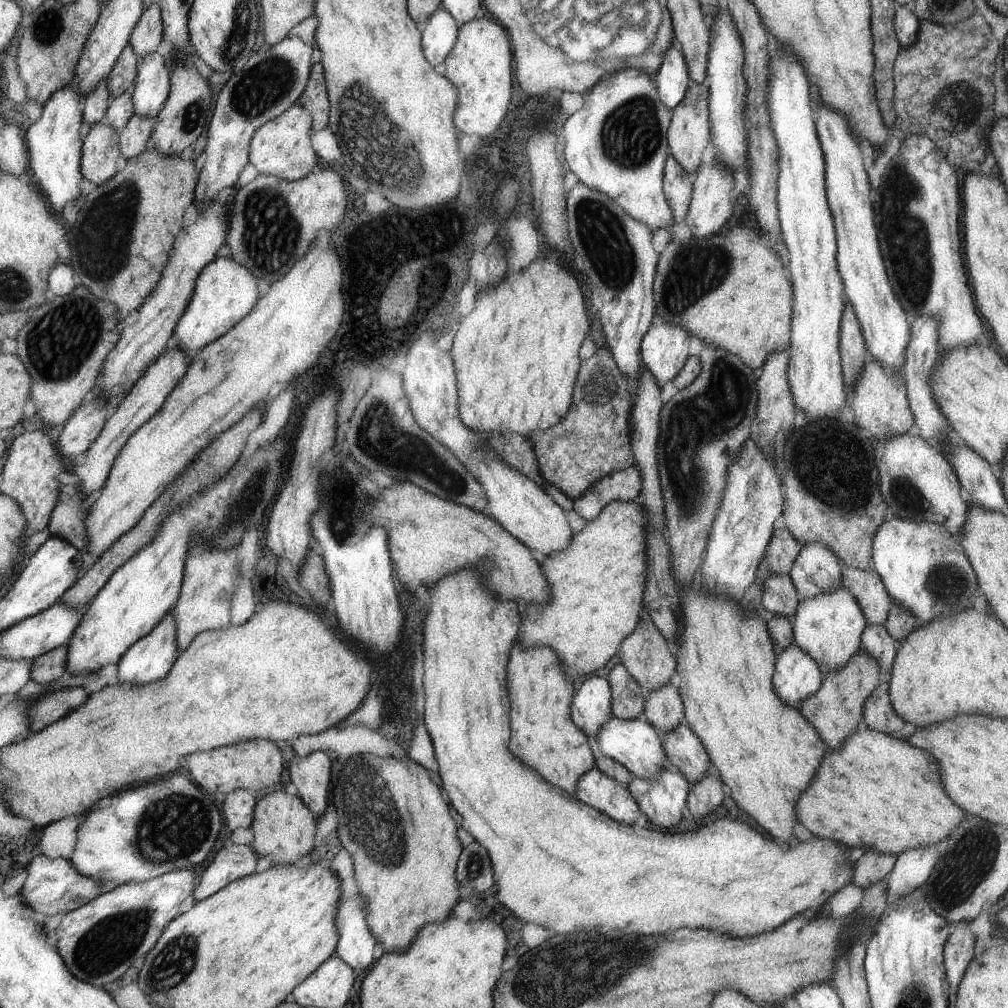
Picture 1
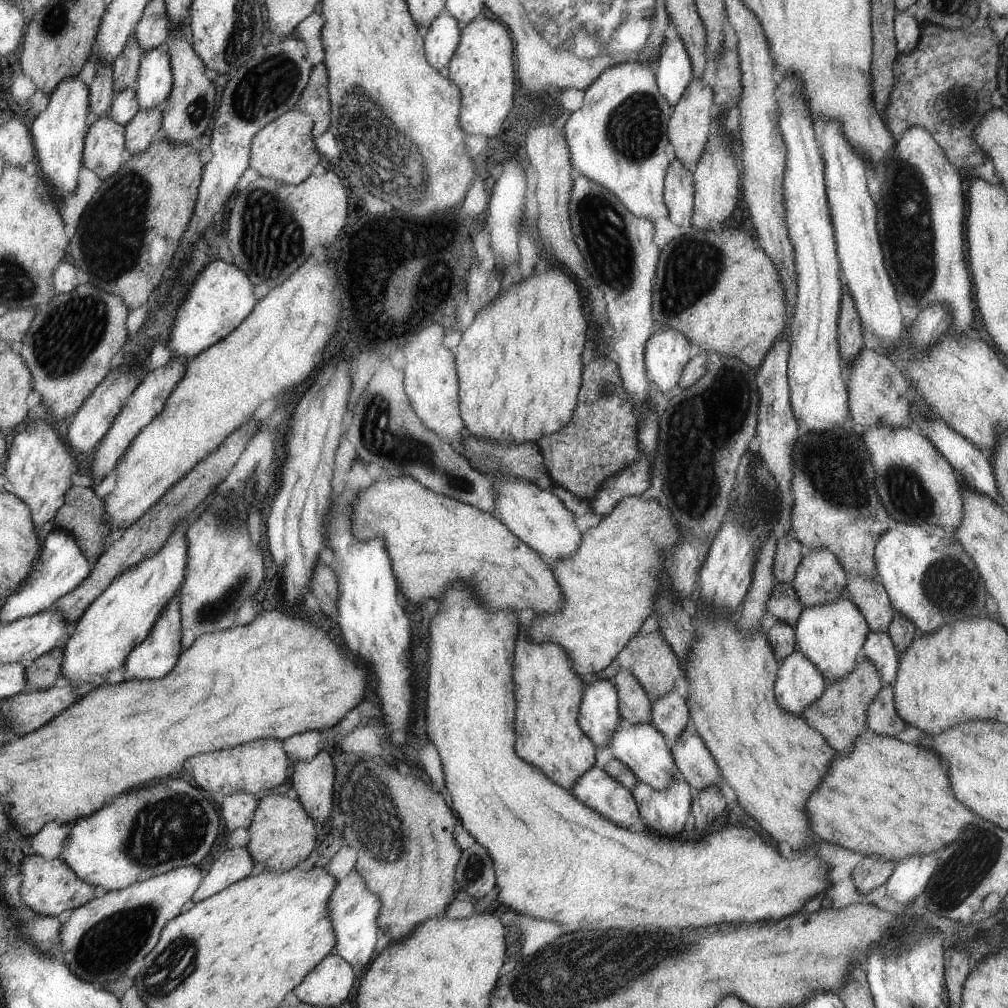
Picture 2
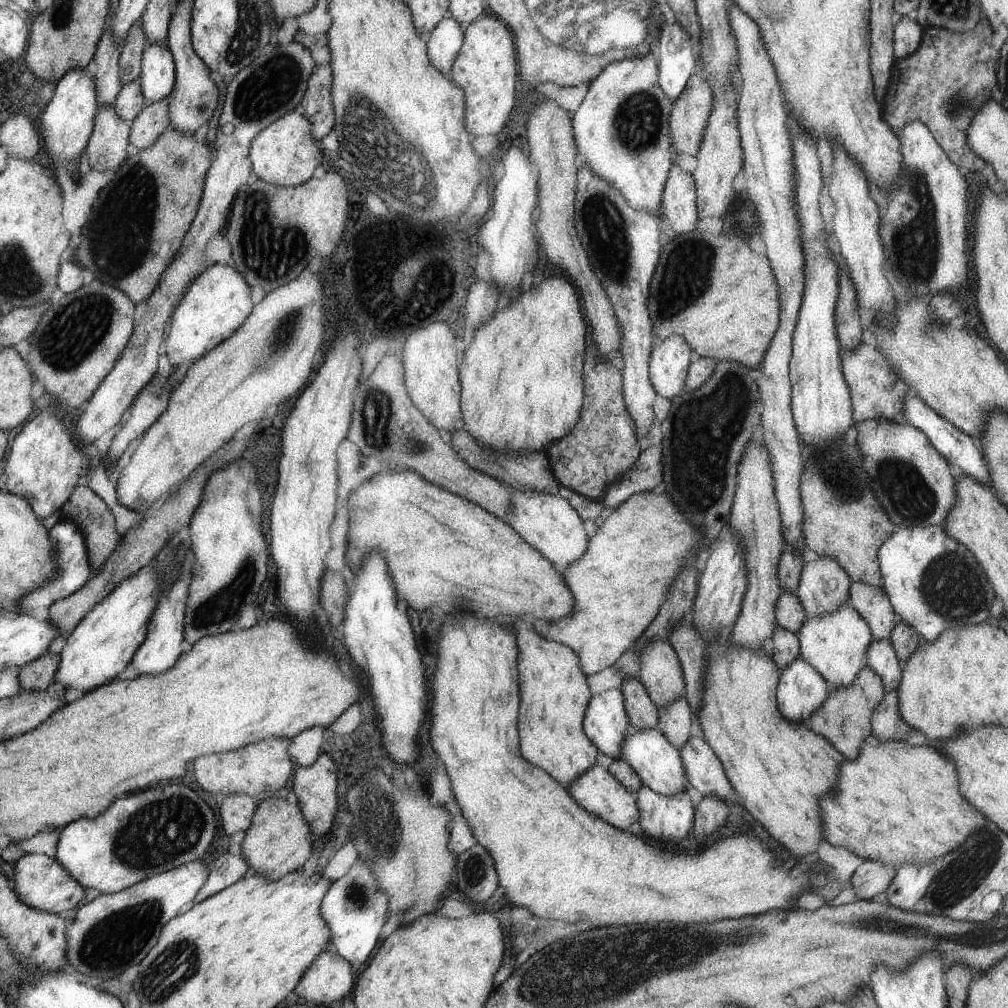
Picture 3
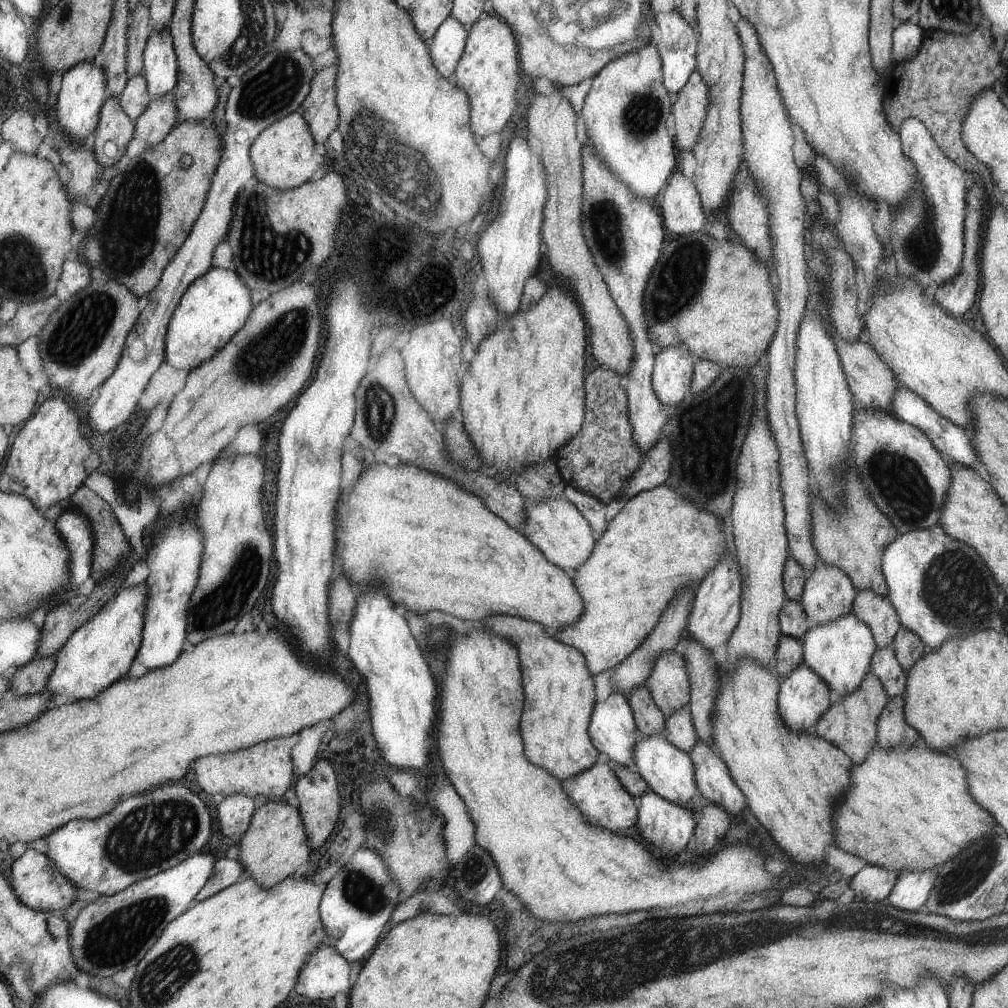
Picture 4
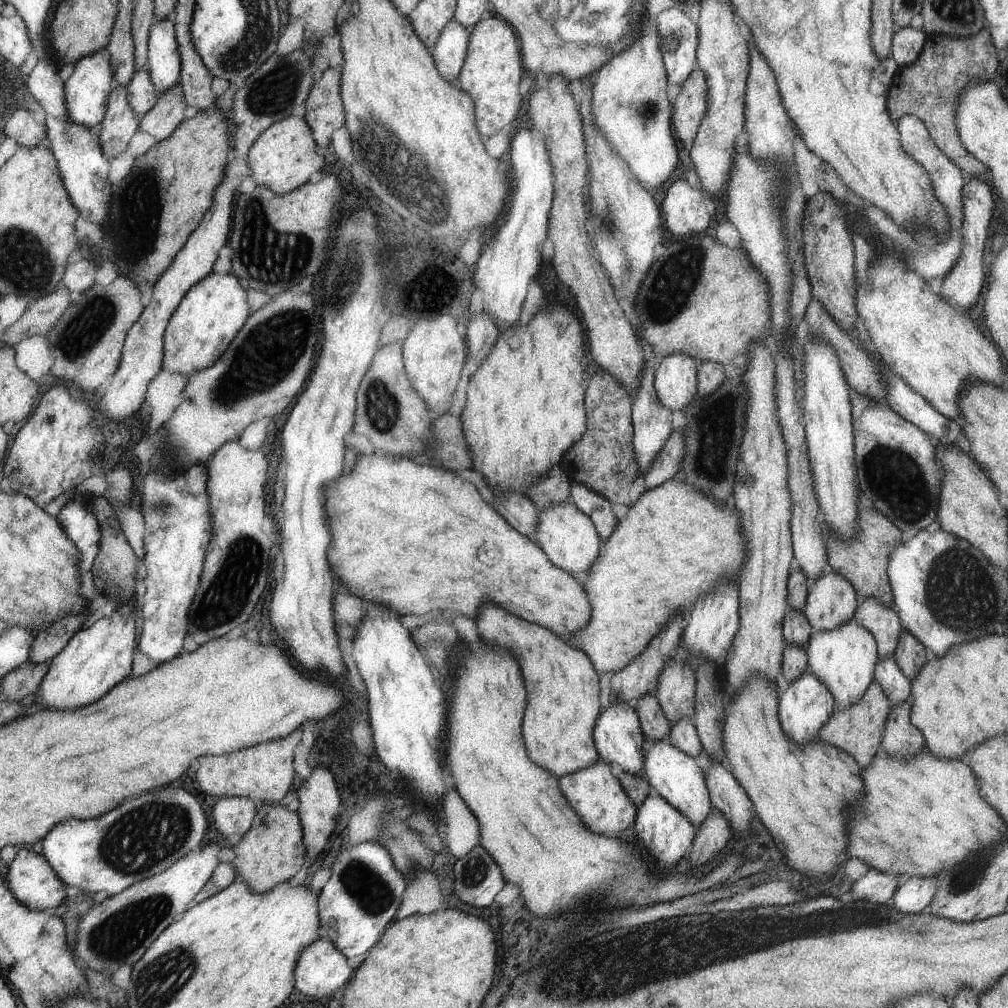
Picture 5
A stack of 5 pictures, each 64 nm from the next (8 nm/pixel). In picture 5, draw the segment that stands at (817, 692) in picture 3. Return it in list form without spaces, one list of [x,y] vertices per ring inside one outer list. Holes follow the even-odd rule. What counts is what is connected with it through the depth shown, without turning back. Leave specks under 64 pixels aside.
[[[809,671],[802,674],[802,678],[794,680],[792,686],[786,688],[786,692],[780,695],[780,719],[782,730],[790,737],[792,742],[796,744],[808,744],[818,739],[818,732],[822,730],[822,726],[826,726],[826,722],[830,720],[830,716],[836,710],[836,700],[833,698],[832,691],[817,677],[817,675]]]

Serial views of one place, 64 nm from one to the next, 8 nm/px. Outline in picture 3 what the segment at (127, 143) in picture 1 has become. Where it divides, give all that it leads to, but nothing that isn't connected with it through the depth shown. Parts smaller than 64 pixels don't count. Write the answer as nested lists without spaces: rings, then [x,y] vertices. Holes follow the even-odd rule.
[[[168,100],[146,105],[132,122],[129,142],[132,146],[142,150],[156,144],[160,134],[170,127]]]

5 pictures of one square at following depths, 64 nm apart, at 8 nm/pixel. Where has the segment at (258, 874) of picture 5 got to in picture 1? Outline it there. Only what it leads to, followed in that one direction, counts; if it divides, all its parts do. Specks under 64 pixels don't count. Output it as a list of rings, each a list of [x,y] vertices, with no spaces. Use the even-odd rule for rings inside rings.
[[[283,787],[258,797],[253,821],[249,828],[254,832],[254,839],[249,846],[260,857],[270,856],[273,865],[293,865],[314,850],[316,818],[313,811],[305,805],[305,802],[302,802],[298,795],[286,793]]]

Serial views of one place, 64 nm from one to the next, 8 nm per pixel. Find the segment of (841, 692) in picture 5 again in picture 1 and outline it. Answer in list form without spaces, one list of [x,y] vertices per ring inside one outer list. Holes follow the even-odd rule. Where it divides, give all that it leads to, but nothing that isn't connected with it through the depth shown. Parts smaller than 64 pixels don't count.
[[[844,587],[836,588],[830,594],[814,596],[801,600],[793,620],[793,640],[818,663],[824,674],[844,668],[854,654],[861,649],[862,634],[865,633],[867,620],[856,602],[856,598]]]

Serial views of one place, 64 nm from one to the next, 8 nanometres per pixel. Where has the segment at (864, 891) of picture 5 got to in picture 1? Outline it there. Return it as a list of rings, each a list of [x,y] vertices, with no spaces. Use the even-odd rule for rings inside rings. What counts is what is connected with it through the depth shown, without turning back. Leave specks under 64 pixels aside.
[[[876,850],[864,851],[853,866],[852,884],[860,888],[868,888],[872,884],[885,880],[893,870],[897,858],[892,854],[880,854]]]

